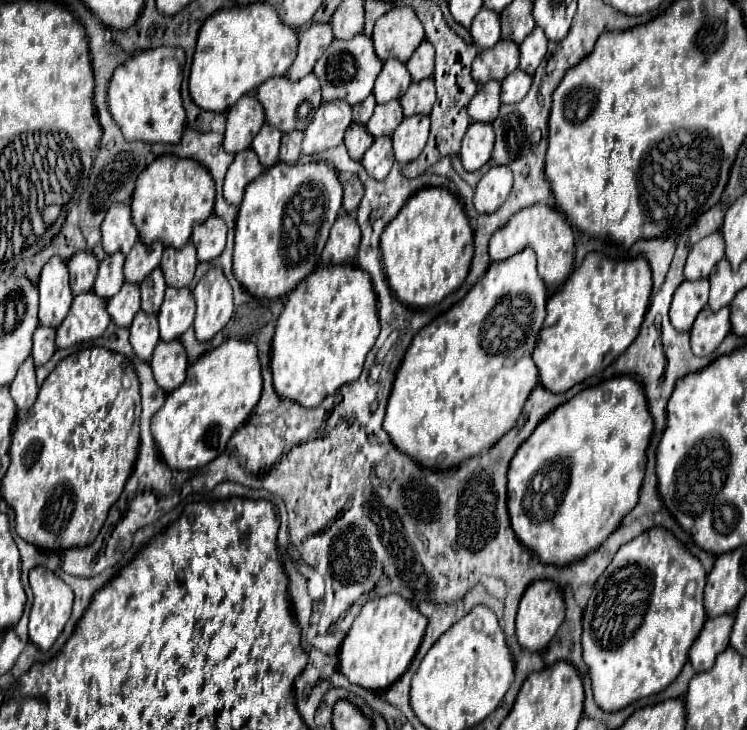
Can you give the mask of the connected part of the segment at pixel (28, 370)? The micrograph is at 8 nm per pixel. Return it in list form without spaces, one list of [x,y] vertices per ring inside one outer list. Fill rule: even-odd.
[[[28,357],[28,359],[20,365],[20,369],[18,369],[14,381],[10,383],[12,399],[16,401],[16,405],[18,405],[20,411],[28,411],[28,409],[34,405],[34,401],[36,401],[38,385],[36,385],[34,369],[36,369],[34,359]]]

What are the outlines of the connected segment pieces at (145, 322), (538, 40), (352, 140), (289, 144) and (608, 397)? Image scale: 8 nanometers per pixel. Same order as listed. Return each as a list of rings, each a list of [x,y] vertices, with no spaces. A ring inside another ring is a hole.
[[[138,311],[132,325],[130,325],[130,343],[134,347],[134,353],[150,361],[154,347],[158,345],[160,335],[158,335],[158,319],[156,315],[148,315],[144,311]]]
[[[536,27],[522,43],[520,43],[520,69],[528,75],[534,75],[536,67],[546,55],[546,35],[540,27]]]
[[[352,123],[352,127],[346,131],[346,137],[344,137],[344,145],[348,147],[350,157],[356,161],[362,159],[362,155],[372,145],[372,141],[374,137],[368,133],[368,129],[362,123]]]
[[[288,131],[282,135],[282,147],[280,147],[280,161],[296,163],[302,149],[304,131]]]
[[[620,375],[620,377],[612,377],[596,387],[588,387],[584,391],[580,391],[578,395],[574,395],[572,399],[568,399],[564,405],[560,405],[558,409],[554,409],[534,431],[532,435],[518,447],[510,469],[508,469],[508,513],[510,513],[510,521],[512,521],[512,529],[516,533],[516,537],[520,539],[520,543],[524,543],[532,553],[538,555],[538,559],[542,563],[552,563],[552,565],[566,565],[572,563],[574,559],[582,559],[582,555],[588,555],[590,551],[594,551],[594,547],[600,547],[600,543],[620,525],[622,517],[636,507],[638,503],[638,491],[644,479],[644,469],[646,469],[646,447],[654,429],[654,423],[650,419],[650,411],[648,411],[648,403],[646,403],[646,395],[644,395],[644,385],[638,381],[638,377],[634,375]]]

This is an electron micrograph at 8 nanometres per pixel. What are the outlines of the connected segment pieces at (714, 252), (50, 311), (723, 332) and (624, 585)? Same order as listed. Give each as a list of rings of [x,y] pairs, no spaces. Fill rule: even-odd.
[[[716,231],[708,237],[704,237],[702,241],[698,241],[686,259],[686,267],[684,267],[684,277],[686,281],[698,281],[698,279],[706,279],[714,265],[724,257],[724,239],[722,233]]]
[[[54,257],[50,259],[38,281],[40,289],[40,323],[58,327],[66,317],[72,303],[72,289],[68,283],[68,265],[66,261]]]
[[[704,307],[690,329],[692,353],[698,357],[710,355],[728,333],[730,333],[730,309],[722,307],[722,311],[710,311],[710,307]]]
[[[654,527],[654,529],[648,529],[644,533],[640,533],[636,539],[628,541],[626,545],[622,545],[618,549],[618,553],[614,555],[612,563],[606,567],[606,571],[602,573],[602,577],[596,581],[594,585],[594,591],[588,599],[588,605],[584,609],[584,633],[582,633],[582,647],[584,647],[584,661],[586,665],[590,667],[590,677],[592,677],[592,689],[594,689],[594,699],[596,703],[604,709],[604,711],[620,711],[624,709],[626,705],[638,701],[638,699],[644,699],[648,695],[654,695],[654,693],[660,693],[662,689],[666,689],[676,677],[678,673],[682,671],[686,659],[688,659],[688,651],[690,647],[694,645],[694,641],[698,639],[702,627],[704,627],[704,621],[706,621],[706,609],[704,609],[704,599],[702,599],[702,591],[704,591],[704,585],[706,585],[706,571],[702,567],[702,563],[690,555],[690,551],[670,533],[666,531],[664,527]]]

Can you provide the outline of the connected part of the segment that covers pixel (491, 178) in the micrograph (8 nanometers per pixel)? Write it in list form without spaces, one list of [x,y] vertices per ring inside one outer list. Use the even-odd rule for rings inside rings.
[[[506,165],[490,167],[478,181],[474,191],[474,207],[478,213],[494,213],[508,197],[512,189],[512,171]]]

